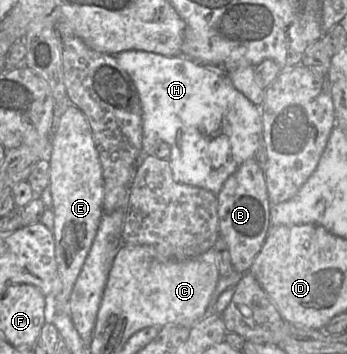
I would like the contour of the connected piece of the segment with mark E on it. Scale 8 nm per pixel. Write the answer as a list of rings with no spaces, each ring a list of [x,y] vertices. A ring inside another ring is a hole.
[[[68,104],[60,116],[58,126],[51,137],[52,152],[49,160],[50,165],[50,189],[53,198],[54,212],[54,240],[55,258],[57,264],[57,276],[55,278],[51,293],[46,296],[45,319],[52,322],[56,311],[68,311],[70,296],[75,282],[82,270],[83,264],[92,246],[94,238],[104,213],[104,179],[103,170],[99,160],[91,127],[79,108]]]

